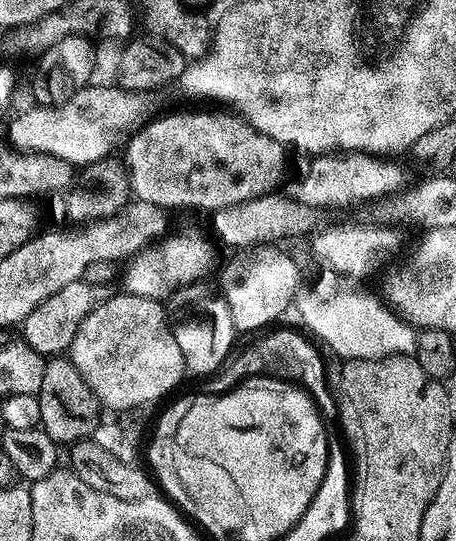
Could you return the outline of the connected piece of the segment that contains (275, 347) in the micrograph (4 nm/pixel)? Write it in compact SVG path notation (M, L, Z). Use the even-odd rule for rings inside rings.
M270 329L259 334L255 338L259 339L251 347L244 348L239 355L237 352L225 366L209 376L203 382L206 384L203 385L201 394L206 397L225 395L227 391L233 391L235 387L247 381L265 377L270 381L281 381L301 387L314 400L319 412L327 413L326 411L332 410L334 399L330 396L329 385L326 384L326 363L322 360L321 353L313 347L315 344L301 330L298 330L299 332L274 330L278 329Z

